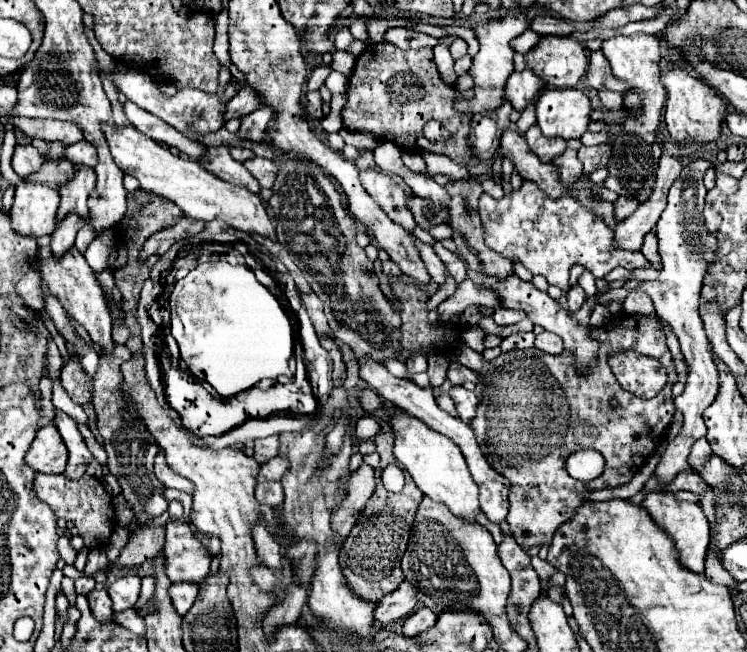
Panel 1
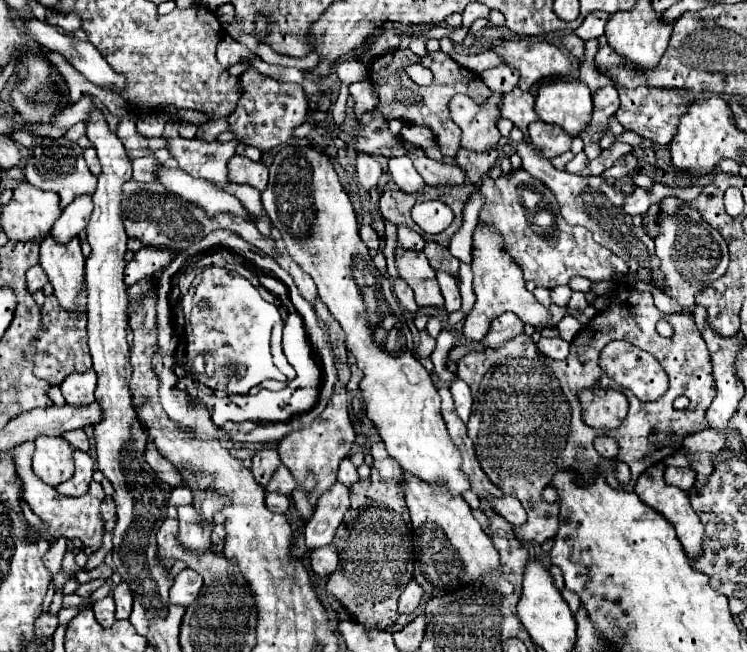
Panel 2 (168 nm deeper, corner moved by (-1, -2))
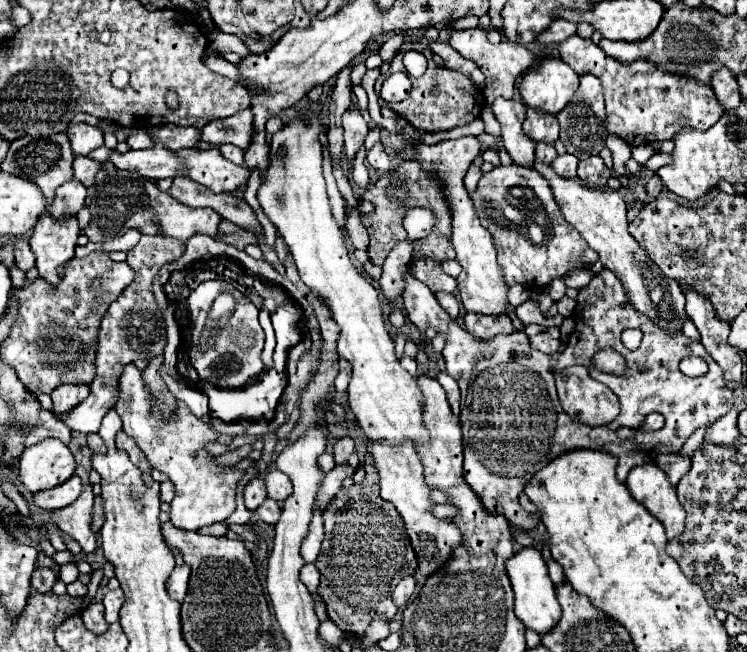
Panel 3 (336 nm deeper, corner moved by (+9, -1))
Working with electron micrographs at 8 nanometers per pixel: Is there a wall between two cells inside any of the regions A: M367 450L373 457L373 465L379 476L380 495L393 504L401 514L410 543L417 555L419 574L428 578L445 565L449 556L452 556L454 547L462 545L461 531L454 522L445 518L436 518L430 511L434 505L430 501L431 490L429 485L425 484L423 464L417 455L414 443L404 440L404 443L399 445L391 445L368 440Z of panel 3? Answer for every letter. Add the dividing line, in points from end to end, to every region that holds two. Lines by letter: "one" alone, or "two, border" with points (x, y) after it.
A: one

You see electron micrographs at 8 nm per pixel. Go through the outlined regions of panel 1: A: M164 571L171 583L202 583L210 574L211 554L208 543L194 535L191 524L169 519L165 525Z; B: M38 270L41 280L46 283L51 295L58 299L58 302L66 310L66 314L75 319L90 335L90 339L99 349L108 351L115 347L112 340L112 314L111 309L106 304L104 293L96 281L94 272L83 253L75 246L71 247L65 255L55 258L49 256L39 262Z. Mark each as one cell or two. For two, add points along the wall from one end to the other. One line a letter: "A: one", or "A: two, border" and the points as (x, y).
A: one
B: one

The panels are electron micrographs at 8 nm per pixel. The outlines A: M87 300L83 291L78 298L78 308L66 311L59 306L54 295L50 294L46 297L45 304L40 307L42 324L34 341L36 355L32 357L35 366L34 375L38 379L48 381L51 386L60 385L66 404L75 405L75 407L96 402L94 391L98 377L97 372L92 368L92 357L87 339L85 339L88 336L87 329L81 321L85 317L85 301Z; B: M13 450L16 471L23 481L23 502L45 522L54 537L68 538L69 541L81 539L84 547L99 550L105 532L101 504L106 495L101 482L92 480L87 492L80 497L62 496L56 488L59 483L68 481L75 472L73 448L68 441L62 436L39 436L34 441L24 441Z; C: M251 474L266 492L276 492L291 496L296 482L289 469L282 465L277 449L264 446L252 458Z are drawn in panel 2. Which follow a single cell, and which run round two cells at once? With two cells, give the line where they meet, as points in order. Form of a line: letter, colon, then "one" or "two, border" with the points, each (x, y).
A: two, border (91, 368), (71, 372), (60, 384)
B: two, border (34, 441), (31, 469), (47, 484), (55, 487)
C: two, border (281, 465), (272, 473), (263, 487)

